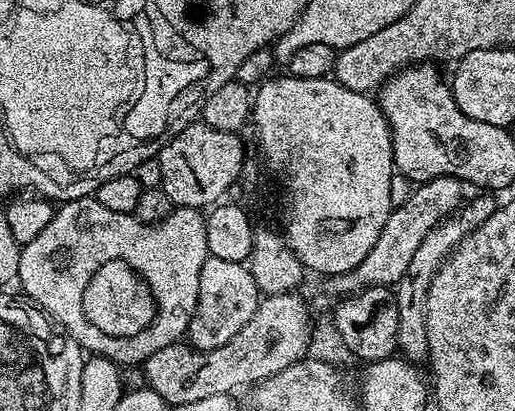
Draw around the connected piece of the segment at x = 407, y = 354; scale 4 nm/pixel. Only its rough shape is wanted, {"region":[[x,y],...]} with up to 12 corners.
{"region":[[487,194],[417,246],[394,285],[402,359],[427,360],[425,302],[443,261],[497,207]]}

